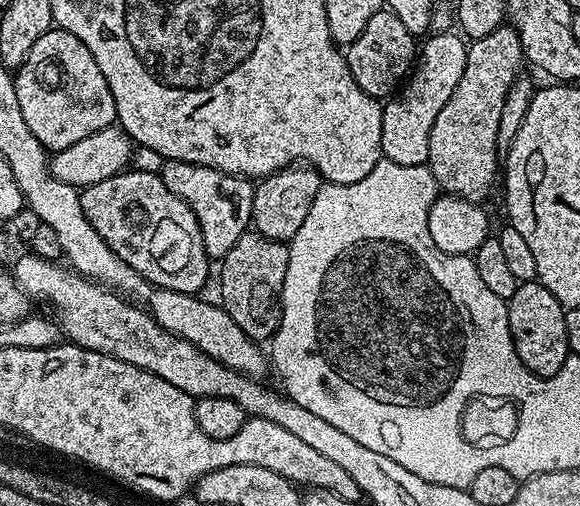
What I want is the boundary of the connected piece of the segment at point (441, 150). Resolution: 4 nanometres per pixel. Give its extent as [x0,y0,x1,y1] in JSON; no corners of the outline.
[426,26,523,202]

